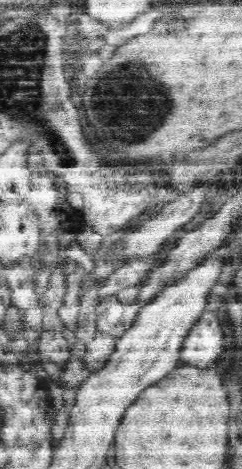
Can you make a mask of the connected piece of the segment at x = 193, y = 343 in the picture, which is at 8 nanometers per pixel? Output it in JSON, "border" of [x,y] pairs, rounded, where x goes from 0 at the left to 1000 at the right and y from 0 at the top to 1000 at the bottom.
{"border":[[[855,661],[798,695],[756,738],[752,772],[880,783],[930,746],[930,695],[893,665]]]}

